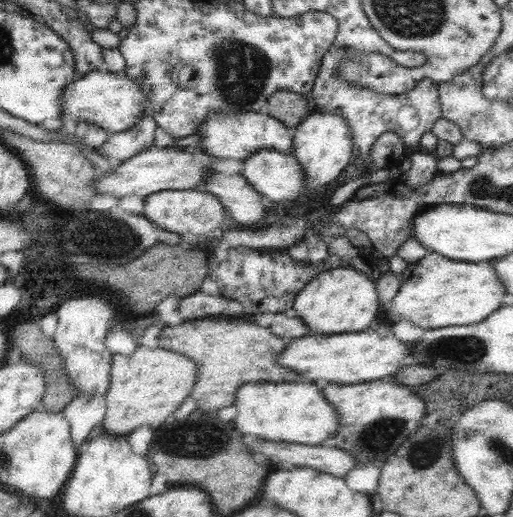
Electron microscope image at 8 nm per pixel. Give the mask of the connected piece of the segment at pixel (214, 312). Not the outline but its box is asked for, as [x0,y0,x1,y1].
[176,291,228,323]

